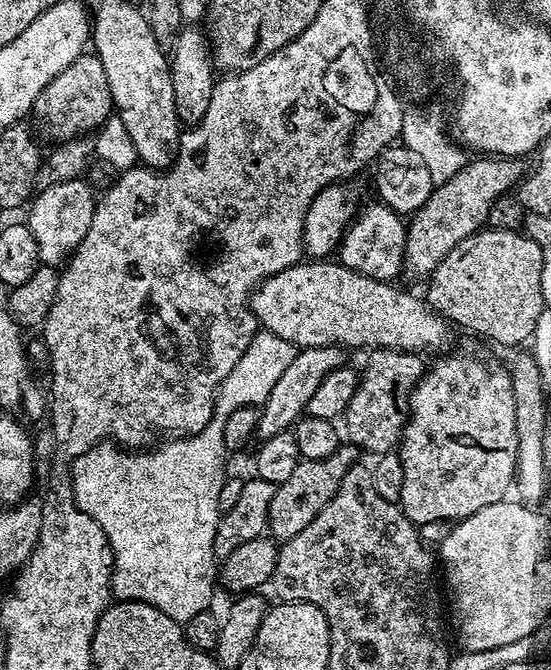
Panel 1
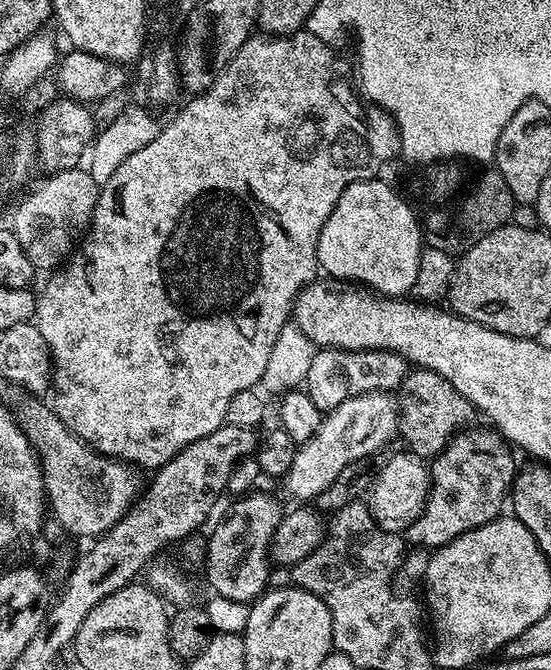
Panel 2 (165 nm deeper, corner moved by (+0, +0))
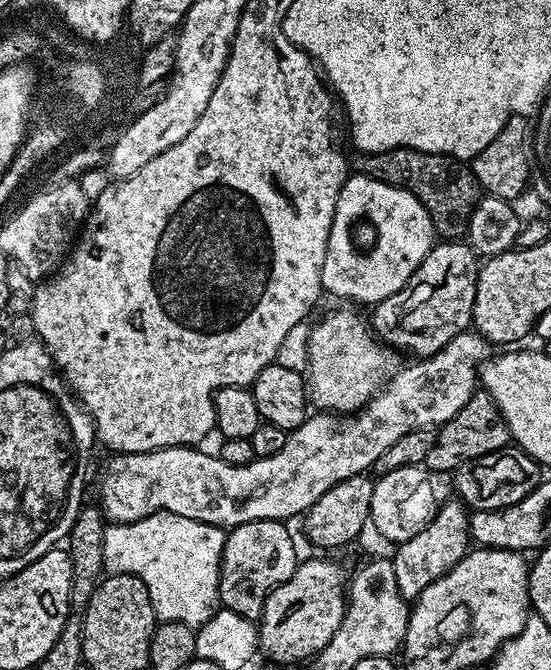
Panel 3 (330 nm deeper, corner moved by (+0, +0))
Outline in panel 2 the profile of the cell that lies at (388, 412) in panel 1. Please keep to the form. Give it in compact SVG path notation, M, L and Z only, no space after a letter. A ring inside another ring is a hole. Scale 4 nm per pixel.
M413 367L399 386L398 432L401 437L404 435L404 440L408 443L405 445L415 453L423 454L428 458L435 457L445 443L469 423L467 420L471 416L474 416L472 403L462 394L458 394L458 390L454 390L450 386L450 382L446 382L446 378L442 378L442 374L434 374L425 368Z

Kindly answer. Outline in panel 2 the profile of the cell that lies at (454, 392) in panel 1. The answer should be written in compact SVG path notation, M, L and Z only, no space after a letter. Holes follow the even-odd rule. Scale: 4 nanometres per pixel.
M488 426L471 428L457 432L431 461L431 488L428 491L427 501L419 516L406 529L406 540L409 545L435 550L501 515L500 503L503 500L505 503L509 495L518 471L518 463L516 464L515 458L512 457L513 449L499 432Z

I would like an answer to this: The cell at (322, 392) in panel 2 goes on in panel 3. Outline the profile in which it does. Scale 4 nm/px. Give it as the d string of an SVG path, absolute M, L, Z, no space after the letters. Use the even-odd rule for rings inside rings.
M437 242L433 244L432 249L426 254L426 258L422 258L418 270L414 270L414 274L408 279L407 286L390 294L390 298L379 300L371 309L371 327L388 347L396 349L401 354L409 352L412 358L438 354L450 341L458 338L458 334L467 332L473 327L472 311L474 310L474 294L478 286L480 265L481 261L468 242Z

